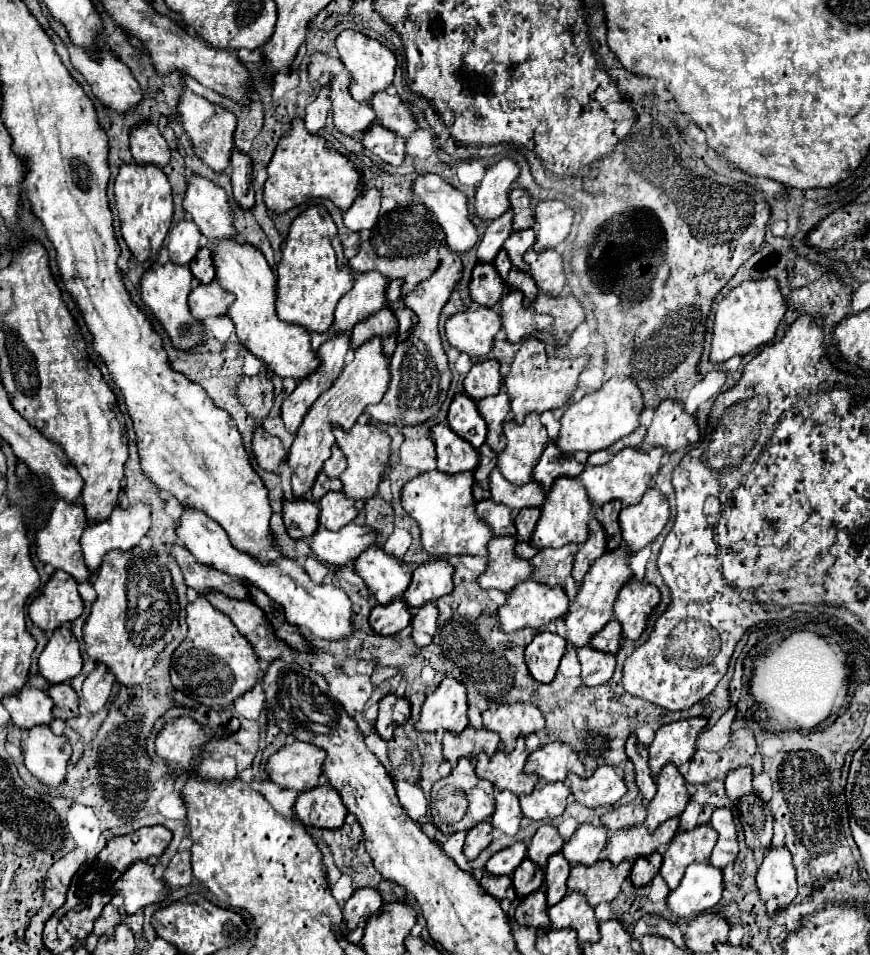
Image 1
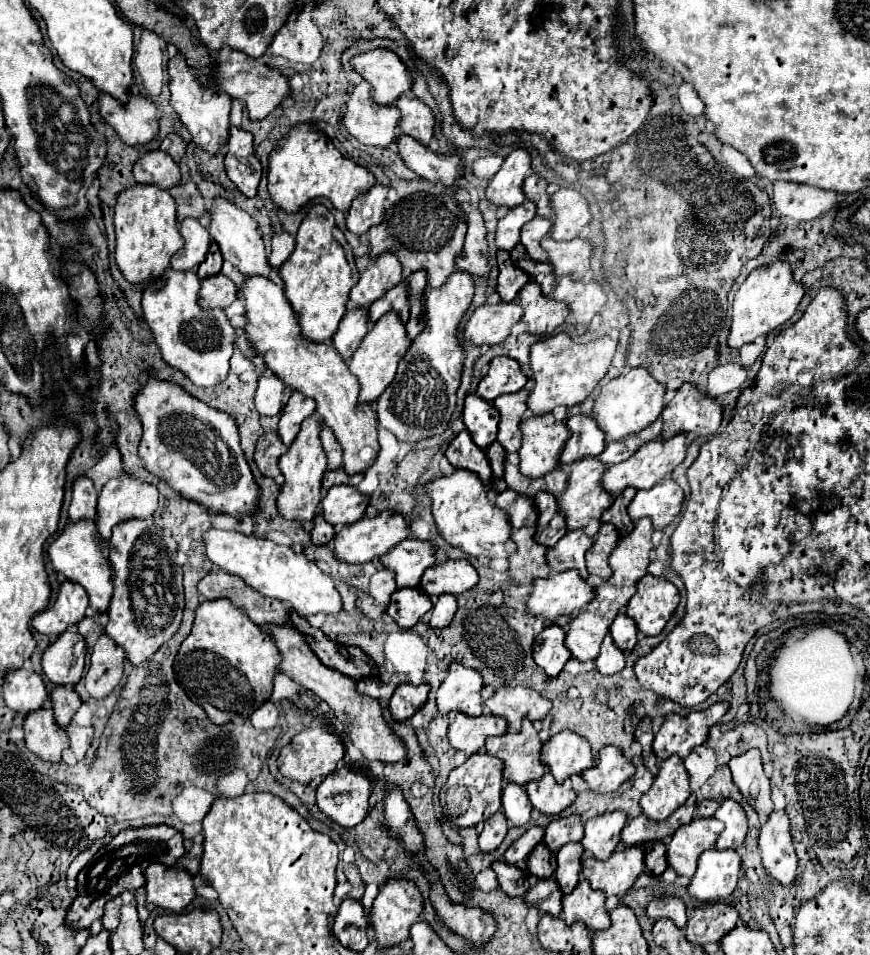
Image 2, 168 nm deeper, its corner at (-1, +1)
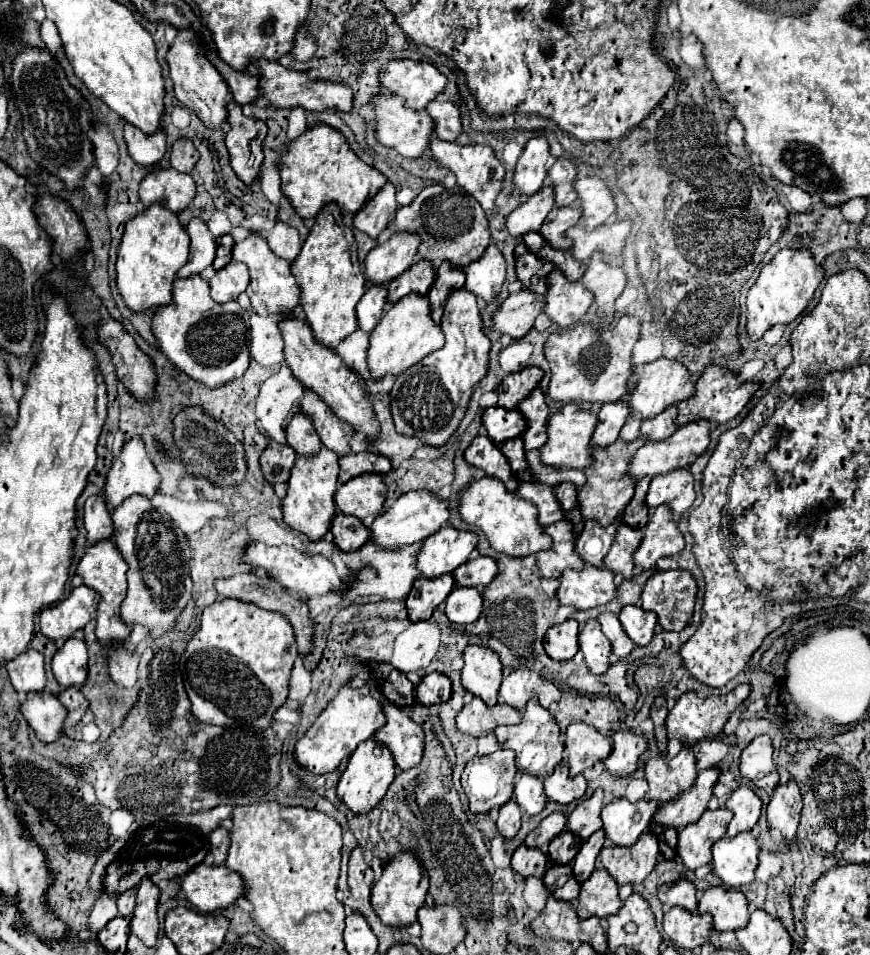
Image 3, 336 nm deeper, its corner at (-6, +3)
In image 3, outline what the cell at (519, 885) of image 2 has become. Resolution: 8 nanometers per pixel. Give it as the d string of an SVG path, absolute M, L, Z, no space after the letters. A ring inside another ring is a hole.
M520 845L512 855L512 869L522 877L530 877L530 875L544 877L546 861L548 861L548 855L544 851Z

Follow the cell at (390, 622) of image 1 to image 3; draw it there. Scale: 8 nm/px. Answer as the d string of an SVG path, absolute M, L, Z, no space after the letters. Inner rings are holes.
M452 573L434 577L434 579L418 577L412 585L408 599L406 599L410 621L430 619L432 611L450 595L452 589L454 589L454 575Z

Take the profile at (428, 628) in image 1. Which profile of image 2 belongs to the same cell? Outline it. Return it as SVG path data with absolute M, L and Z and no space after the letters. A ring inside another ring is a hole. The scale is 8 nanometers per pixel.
M441 595L441 597L437 597L433 601L429 627L431 629L441 629L441 627L449 625L451 619L453 619L453 611L457 611L457 601L455 601L453 595Z

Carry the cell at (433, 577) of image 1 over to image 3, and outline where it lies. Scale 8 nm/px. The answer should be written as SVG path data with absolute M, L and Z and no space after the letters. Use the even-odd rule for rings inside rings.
M476 557L454 571L456 585L484 589L498 575L498 563L492 557Z

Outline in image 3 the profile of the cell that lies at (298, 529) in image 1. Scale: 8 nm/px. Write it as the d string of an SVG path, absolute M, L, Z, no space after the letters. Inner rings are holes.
M336 513L332 523L332 535L336 547L340 547L342 551L356 551L370 539L370 531L362 525L360 519L344 513Z

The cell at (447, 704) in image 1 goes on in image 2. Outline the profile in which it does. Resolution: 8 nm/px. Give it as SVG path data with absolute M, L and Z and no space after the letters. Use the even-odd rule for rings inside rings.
M451 663L449 675L437 691L437 709L441 715L465 713L469 717L481 715L481 675L463 665Z

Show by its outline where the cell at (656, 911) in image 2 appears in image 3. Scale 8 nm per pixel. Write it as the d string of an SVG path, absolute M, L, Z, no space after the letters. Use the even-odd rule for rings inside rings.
M688 879L666 883L658 889L658 899L666 905L678 905L688 911L696 911L696 887Z

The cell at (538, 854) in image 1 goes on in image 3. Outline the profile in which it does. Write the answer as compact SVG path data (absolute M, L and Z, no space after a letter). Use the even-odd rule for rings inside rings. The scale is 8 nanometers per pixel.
M596 789L590 799L584 799L568 815L568 831L578 833L582 837L582 841L586 841L598 829L602 829L602 819L600 819L600 811L604 807L602 797L604 797L604 791Z

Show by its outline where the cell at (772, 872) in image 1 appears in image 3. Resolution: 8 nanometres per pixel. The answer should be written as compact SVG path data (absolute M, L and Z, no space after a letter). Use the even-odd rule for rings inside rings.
M794 781L780 783L774 789L774 795L768 803L768 823L776 829L782 837L794 839L802 809L802 795Z

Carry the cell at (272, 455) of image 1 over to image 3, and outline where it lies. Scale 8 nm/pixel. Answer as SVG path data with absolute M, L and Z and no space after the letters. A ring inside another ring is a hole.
M270 441L266 451L260 457L262 473L268 483L286 483L290 477L290 469L294 467L296 453L290 445L280 445L276 441Z

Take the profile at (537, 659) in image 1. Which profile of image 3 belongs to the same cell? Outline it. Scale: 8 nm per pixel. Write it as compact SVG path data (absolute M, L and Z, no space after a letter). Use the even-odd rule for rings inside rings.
M568 619L560 625L554 625L546 633L544 641L546 653L556 661L572 659L578 651L578 623L574 619Z

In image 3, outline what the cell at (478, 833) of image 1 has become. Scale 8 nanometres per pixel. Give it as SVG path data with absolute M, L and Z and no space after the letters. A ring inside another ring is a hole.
M510 799L508 803L504 803L500 807L500 815L498 815L498 831L506 837L506 839L512 839L518 829L520 829L520 807L514 799Z

